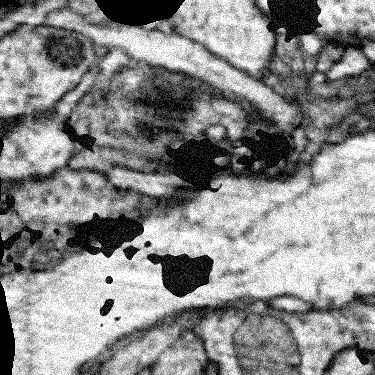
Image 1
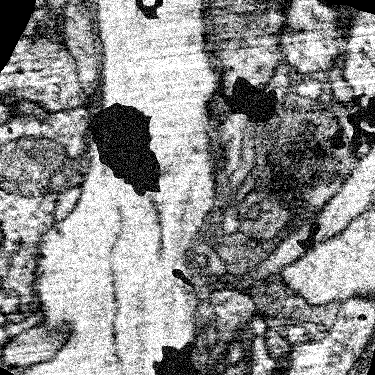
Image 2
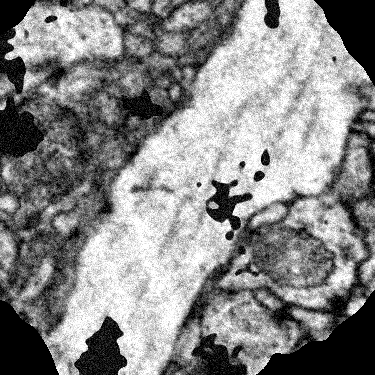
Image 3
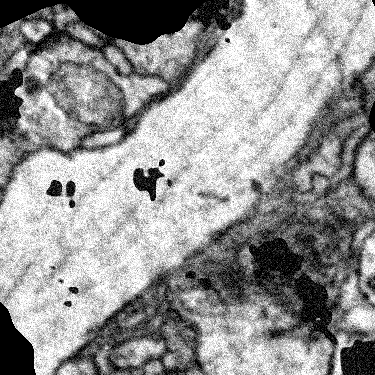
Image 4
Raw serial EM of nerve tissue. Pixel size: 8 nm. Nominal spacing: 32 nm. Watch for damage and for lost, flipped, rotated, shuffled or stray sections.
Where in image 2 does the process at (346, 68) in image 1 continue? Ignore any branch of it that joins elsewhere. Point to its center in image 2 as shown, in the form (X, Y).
(260, 366)

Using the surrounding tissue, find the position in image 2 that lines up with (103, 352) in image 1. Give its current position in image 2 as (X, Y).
(101, 18)

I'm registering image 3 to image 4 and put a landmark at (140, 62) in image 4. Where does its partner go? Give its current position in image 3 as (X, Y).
(249, 302)

